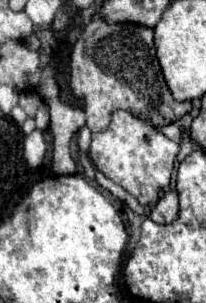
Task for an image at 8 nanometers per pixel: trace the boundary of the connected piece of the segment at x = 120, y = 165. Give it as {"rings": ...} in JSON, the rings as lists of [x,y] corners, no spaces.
{"rings":[[[123,109],[111,113],[111,123],[105,131],[93,133],[89,147],[89,157],[95,167],[113,183],[131,193],[141,205],[157,201],[161,189],[169,187],[177,153],[179,145],[175,141],[167,139],[163,133],[157,133],[145,121],[133,117],[129,111]]]}

